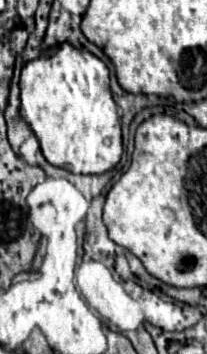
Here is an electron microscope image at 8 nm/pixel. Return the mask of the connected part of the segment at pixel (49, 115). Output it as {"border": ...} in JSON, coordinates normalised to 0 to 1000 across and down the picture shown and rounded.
{"border":[[[271,127],[116,184],[97,325],[184,387],[222,455],[338,489],[483,494],[551,477],[589,444],[580,331],[531,263],[531,201],[502,172],[406,138]]]}

